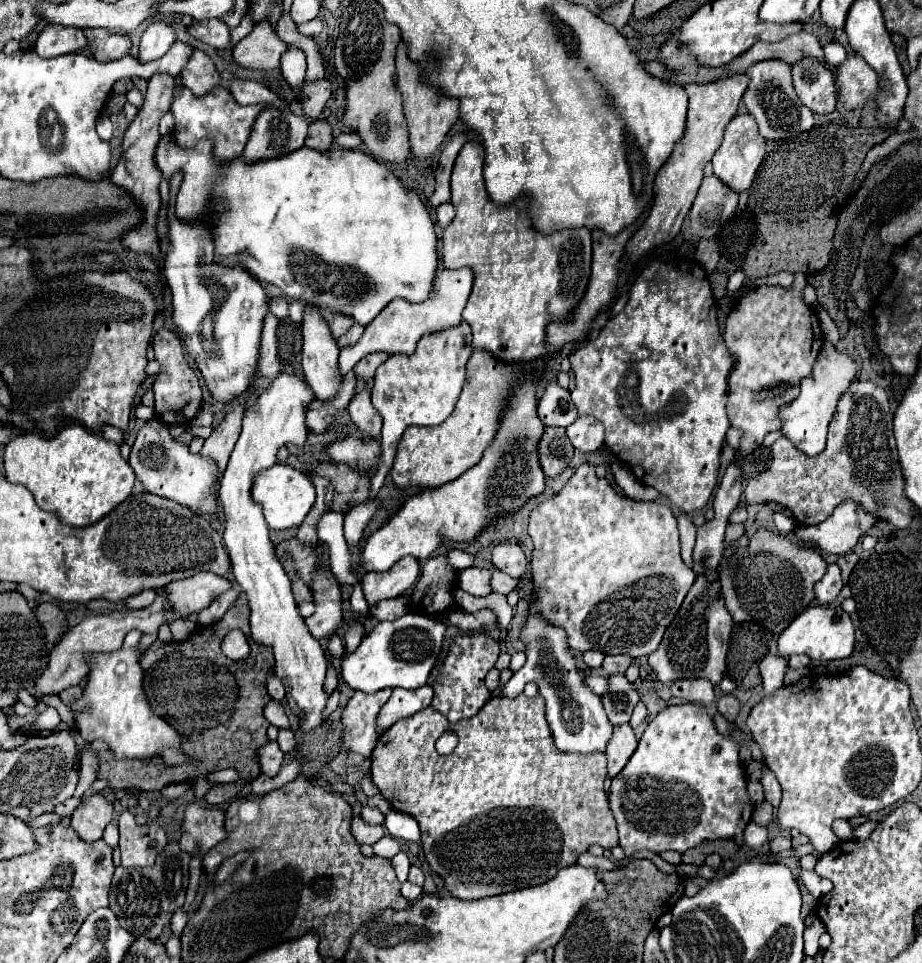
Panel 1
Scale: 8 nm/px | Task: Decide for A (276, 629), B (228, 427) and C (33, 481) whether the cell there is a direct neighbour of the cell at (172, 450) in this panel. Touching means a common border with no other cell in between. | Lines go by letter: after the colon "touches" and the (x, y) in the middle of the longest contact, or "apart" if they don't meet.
A: touches (217, 487)
B: touches (212, 460)
C: touches (132, 468)

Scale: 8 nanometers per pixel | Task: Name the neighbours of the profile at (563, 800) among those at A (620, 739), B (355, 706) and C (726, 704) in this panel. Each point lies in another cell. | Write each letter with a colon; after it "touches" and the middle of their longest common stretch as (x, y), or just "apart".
A: touches (607, 763)
B: touches (374, 746)
C: apart

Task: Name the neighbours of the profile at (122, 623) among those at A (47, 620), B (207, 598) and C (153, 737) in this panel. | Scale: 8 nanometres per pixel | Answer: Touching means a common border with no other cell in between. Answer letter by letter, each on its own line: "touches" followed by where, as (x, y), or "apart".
A: touches (60, 637)
B: touches (167, 598)
C: touches (107, 652)

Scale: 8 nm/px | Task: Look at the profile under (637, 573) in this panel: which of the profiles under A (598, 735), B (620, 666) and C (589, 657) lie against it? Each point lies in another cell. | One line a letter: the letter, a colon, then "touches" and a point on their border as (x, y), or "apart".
A: touches (546, 618)
B: touches (621, 654)
C: touches (595, 650)

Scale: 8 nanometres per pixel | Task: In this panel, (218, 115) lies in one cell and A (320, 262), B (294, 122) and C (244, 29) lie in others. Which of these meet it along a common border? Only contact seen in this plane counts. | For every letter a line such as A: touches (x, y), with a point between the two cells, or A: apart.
A: touches (211, 149)
B: touches (252, 128)
C: apart

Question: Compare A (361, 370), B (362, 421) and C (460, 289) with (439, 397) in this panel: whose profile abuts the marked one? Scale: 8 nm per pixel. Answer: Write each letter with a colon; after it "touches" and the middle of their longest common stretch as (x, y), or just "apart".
A: touches (380, 364)
B: touches (377, 413)
C: touches (422, 337)

